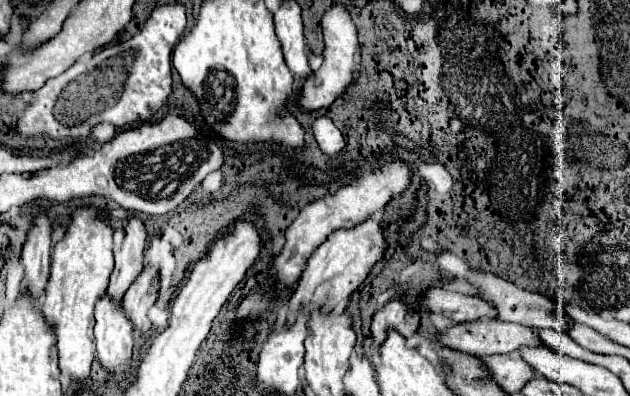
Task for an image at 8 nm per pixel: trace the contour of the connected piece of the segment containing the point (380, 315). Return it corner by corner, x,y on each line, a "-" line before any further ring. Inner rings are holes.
394,299
374,313
372,327
370,327
372,343
374,343
374,347
380,347
390,329
398,331
402,337
408,339
418,329
418,323
420,323
418,311
414,307
402,303
400,299

